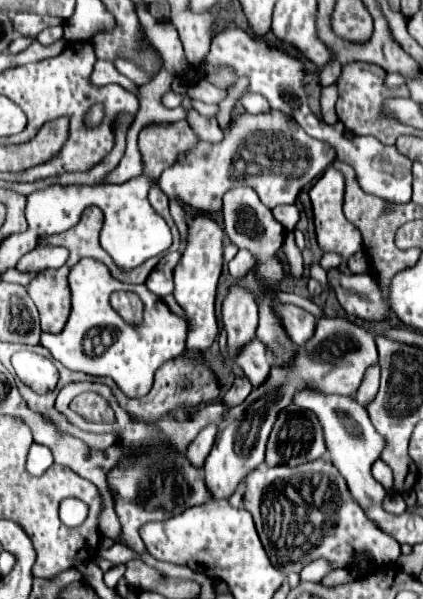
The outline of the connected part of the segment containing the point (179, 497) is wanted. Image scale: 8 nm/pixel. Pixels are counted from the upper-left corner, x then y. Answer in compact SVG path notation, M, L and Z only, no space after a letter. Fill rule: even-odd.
M68 383L60 389L54 407L78 429L82 431L94 431L94 433L116 433L118 441L124 447L124 455L120 459L120 463L110 469L108 473L108 485L110 491L114 493L114 511L118 515L120 521L120 535L116 539L116 543L126 545L128 549L136 551L136 553L146 553L146 547L142 545L142 539L138 535L138 529L148 523L148 521L160 521L160 519L170 519L174 515L180 515L182 511L194 507L194 505L202 505L210 499L210 493L206 489L204 483L204 473L202 469L194 467L186 455L182 455L178 449L174 449L174 445L166 439L164 433L160 433L160 429L154 423L142 423L142 421L134 421L134 417L130 417L112 397L112 393L108 393L108 387L104 383ZM84 391L94 391L98 395L102 395L110 407L116 413L116 423L112 425L96 425L90 423L82 417L78 417L68 405L70 401Z

